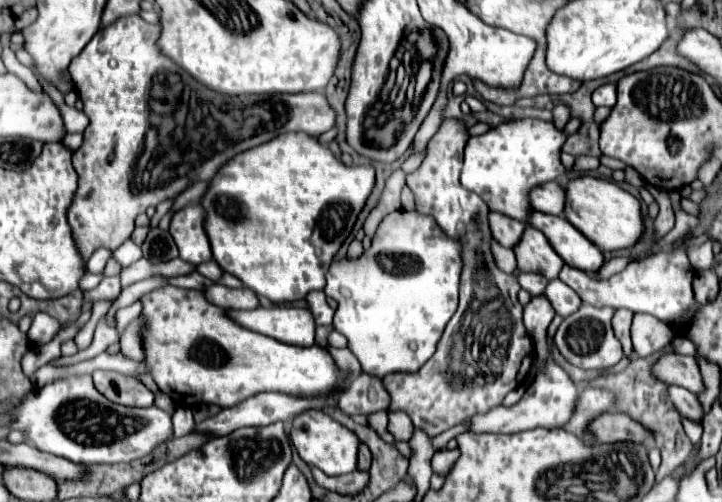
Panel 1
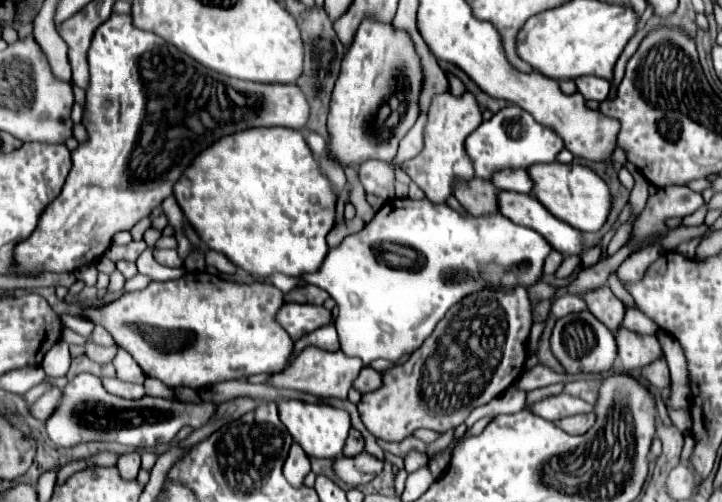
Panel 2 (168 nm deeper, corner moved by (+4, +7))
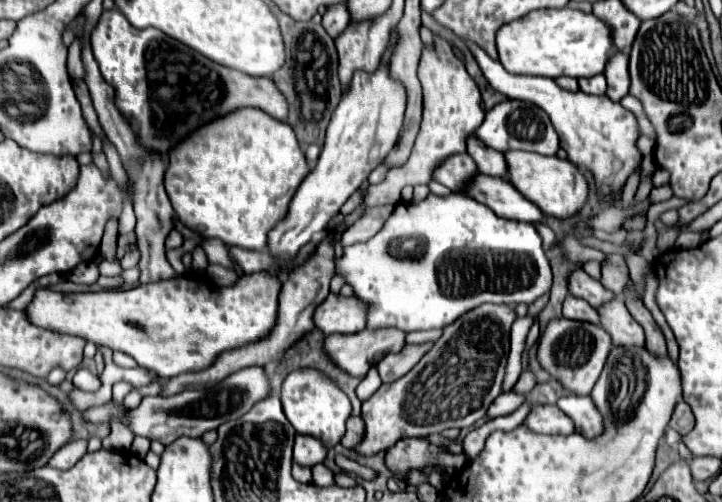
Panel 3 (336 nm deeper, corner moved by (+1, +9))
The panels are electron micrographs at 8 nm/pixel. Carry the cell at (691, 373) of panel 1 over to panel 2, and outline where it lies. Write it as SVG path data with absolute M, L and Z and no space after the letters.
M620 328L616 334L616 342L618 356L626 370L642 370L646 364L664 358L662 346L656 336L642 336Z

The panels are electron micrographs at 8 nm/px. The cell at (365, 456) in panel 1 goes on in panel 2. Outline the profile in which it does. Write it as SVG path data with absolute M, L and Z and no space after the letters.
M352 428L344 446L344 456L358 456L362 450L364 450L364 438L358 430Z

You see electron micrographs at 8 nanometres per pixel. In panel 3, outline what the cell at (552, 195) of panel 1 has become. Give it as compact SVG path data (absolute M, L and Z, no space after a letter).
M475 134L469 136L467 142L467 154L477 162L477 170L481 170L487 176L507 176L507 164L501 152L485 146L483 142L479 142L479 138Z

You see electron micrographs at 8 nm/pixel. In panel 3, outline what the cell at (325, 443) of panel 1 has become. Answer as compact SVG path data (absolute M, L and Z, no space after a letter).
M295 370L289 374L281 384L281 402L287 420L299 434L317 436L327 448L333 448L343 438L345 422L351 416L351 402L347 394L319 370Z

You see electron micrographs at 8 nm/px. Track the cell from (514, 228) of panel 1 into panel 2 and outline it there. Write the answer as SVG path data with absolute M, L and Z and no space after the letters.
M474 178L470 184L456 184L454 196L464 206L470 216L492 216L500 214L498 208L498 188L490 182L482 182Z

